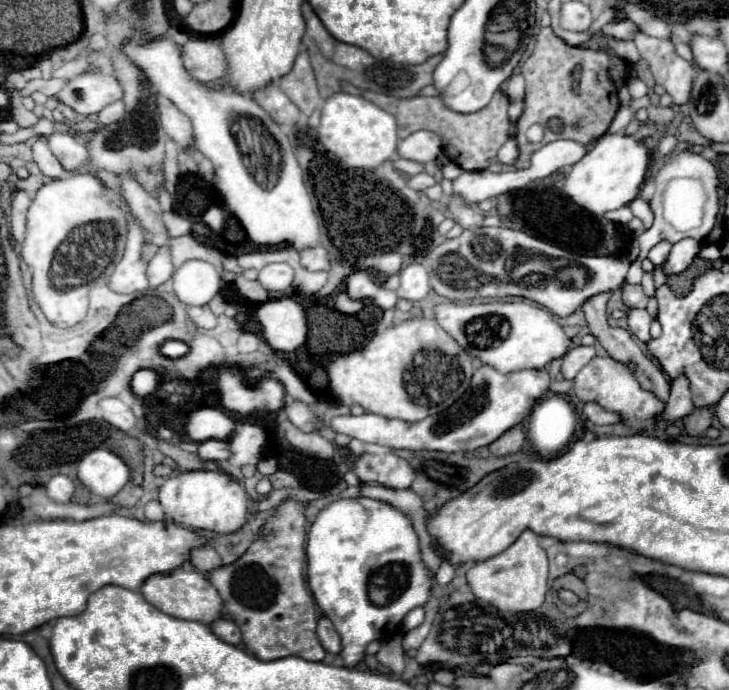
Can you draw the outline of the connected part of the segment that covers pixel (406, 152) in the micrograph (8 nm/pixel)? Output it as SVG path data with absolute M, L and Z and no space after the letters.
M416 131L398 143L396 153L398 157L404 157L404 159L428 163L428 161L434 161L442 153L442 147L440 147L438 135L430 131Z

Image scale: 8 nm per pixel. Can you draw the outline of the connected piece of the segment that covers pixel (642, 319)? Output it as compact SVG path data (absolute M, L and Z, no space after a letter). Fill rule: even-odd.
M630 309L628 311L628 327L644 343L650 341L650 333L648 333L648 329L644 329L644 323L650 323L650 321L652 321L652 317L648 315L646 309Z

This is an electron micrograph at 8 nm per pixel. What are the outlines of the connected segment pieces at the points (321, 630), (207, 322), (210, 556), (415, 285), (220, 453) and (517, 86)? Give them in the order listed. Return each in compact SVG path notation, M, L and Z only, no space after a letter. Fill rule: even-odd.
M320 617L318 619L318 627L316 627L316 633L318 633L318 639L322 643L322 647L330 653L338 653L340 651L340 635L336 633L332 621L328 617Z
M190 307L190 309L188 309L188 315L192 317L192 321L194 321L198 327L212 329L212 327L216 325L216 317L214 317L214 313L212 313L208 307Z
M202 545L202 547L196 547L190 551L190 563L202 571L202 573L208 573L210 569L214 567L220 567L222 561L220 561L220 555L216 553L216 549L212 545Z
M408 265L400 271L398 297L420 301L430 293L430 275L422 265Z
M208 439L204 443L198 445L198 455L204 461L226 461L230 459L230 449L228 449L228 441L216 441L216 439Z
M514 73L508 81L506 81L506 87L502 87L502 91L512 99L524 99L524 77L520 73Z

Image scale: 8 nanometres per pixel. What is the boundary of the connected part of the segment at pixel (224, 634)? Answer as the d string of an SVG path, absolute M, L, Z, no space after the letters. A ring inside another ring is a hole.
M220 617L220 619L212 621L212 623L210 623L210 631L212 631L216 637L220 637L222 641L230 643L230 645L238 645L238 643L242 641L242 633L238 631L236 623L234 623L232 619L228 619L228 617Z

